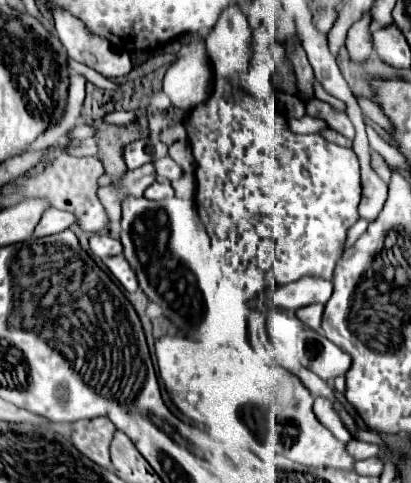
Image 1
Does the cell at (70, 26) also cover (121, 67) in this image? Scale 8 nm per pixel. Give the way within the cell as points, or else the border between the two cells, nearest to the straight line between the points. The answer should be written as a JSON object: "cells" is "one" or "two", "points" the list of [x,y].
{"cells":"one","points":[[94,49]]}

